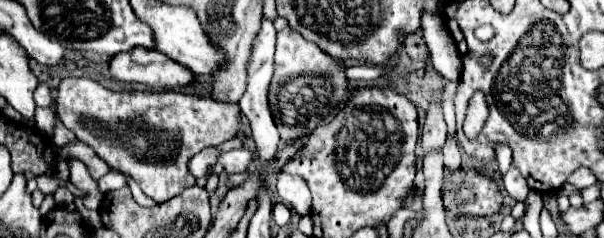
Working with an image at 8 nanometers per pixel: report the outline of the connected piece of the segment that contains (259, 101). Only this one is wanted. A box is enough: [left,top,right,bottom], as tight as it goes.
[239,20,281,166]

